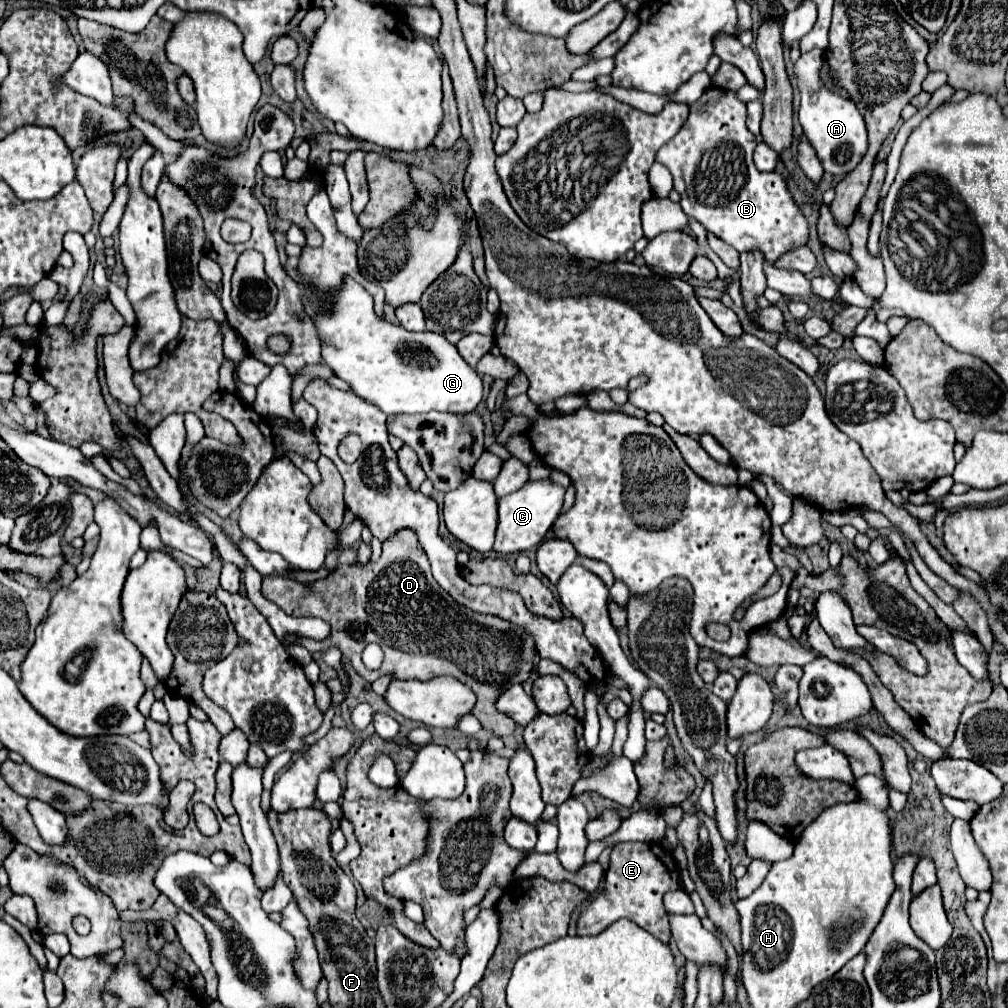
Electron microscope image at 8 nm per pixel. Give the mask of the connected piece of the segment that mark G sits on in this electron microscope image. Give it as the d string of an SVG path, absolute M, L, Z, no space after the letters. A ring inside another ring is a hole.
M344 278L344 286L336 292L338 304L332 304L328 316L310 312L318 338L322 342L322 362L344 380L356 396L378 406L384 414L420 414L420 412L472 412L482 400L482 380L472 366L458 354L456 346L446 342L442 334L410 332L400 324L392 324L374 312L372 296L352 278ZM408 348L424 350L430 366L410 356L402 356Z

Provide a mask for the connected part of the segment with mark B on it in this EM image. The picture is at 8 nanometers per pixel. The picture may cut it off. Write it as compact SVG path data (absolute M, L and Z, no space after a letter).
M710 86L704 90L700 100L688 108L690 114L680 128L680 134L676 134L672 142L664 144L656 154L656 162L664 164L674 178L674 190L678 190L682 196L682 210L690 218L696 218L708 232L734 246L738 252L760 250L766 262L776 262L788 250L804 246L810 238L808 222L788 192L786 176L780 172L762 174L754 166L752 154L756 148L756 138L746 128L746 104L738 100L732 90Z

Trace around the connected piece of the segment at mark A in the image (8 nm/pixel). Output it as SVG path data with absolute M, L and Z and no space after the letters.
M822 50L806 52L794 62L794 76L798 82L798 90L802 94L800 124L804 128L804 134L808 134L808 138L822 162L822 168L830 174L848 174L860 164L860 160L864 158L864 154L868 150L866 122L852 100L846 100L846 98L830 92L824 86L824 82L820 80L820 66L824 62L825 55Z

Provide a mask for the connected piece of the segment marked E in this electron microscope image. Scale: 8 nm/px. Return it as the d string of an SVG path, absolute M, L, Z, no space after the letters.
M620 842L614 846L610 856L610 868L604 878L604 890L598 898L590 902L588 908L580 912L576 922L576 932L580 936L594 936L606 930L620 918L628 918L646 932L650 932L660 942L668 944L670 940L670 926L668 914L662 904L662 896L670 890L680 888L680 878L672 878L666 862L658 860L654 854L654 846L646 842Z

